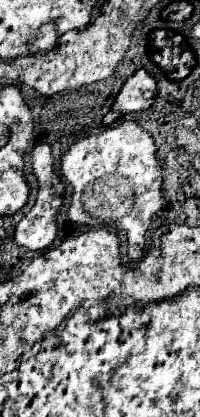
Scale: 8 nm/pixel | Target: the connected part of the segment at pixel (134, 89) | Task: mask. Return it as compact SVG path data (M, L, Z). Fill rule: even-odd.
M139 69L121 87L121 91L113 103L113 109L103 119L105 125L115 123L119 117L123 117L127 113L149 109L155 103L155 97L157 97L157 81L145 69Z

